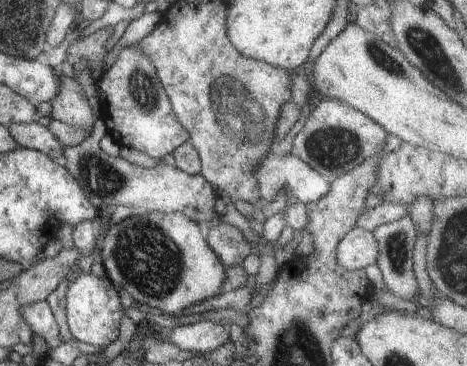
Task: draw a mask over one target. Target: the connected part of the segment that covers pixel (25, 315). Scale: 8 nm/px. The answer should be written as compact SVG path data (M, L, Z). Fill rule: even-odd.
M47 300L23 304L20 314L27 326L30 326L32 334L43 337L51 350L62 343L59 325Z

